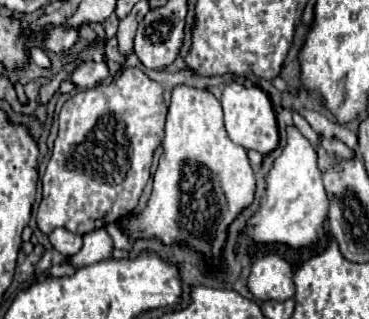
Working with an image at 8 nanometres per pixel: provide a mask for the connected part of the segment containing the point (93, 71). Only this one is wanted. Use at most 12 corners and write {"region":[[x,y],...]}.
{"region":[[81,62],[67,80],[93,88],[109,76],[105,62]]}

